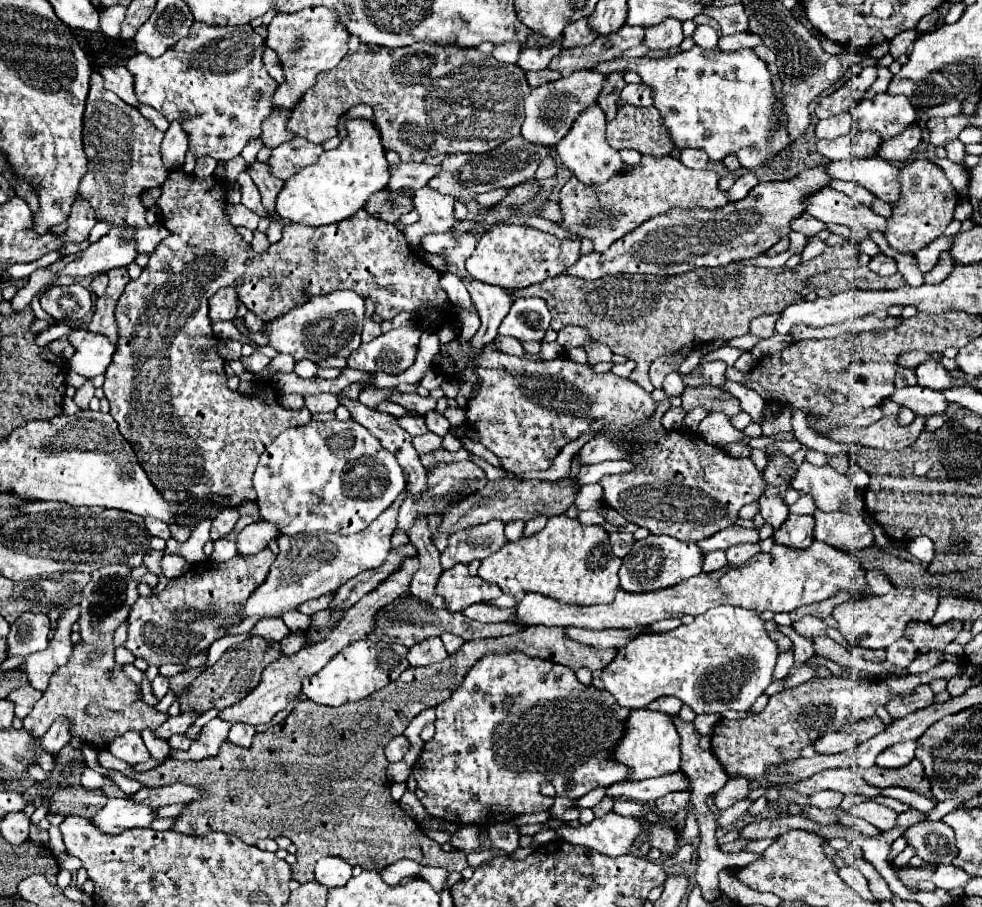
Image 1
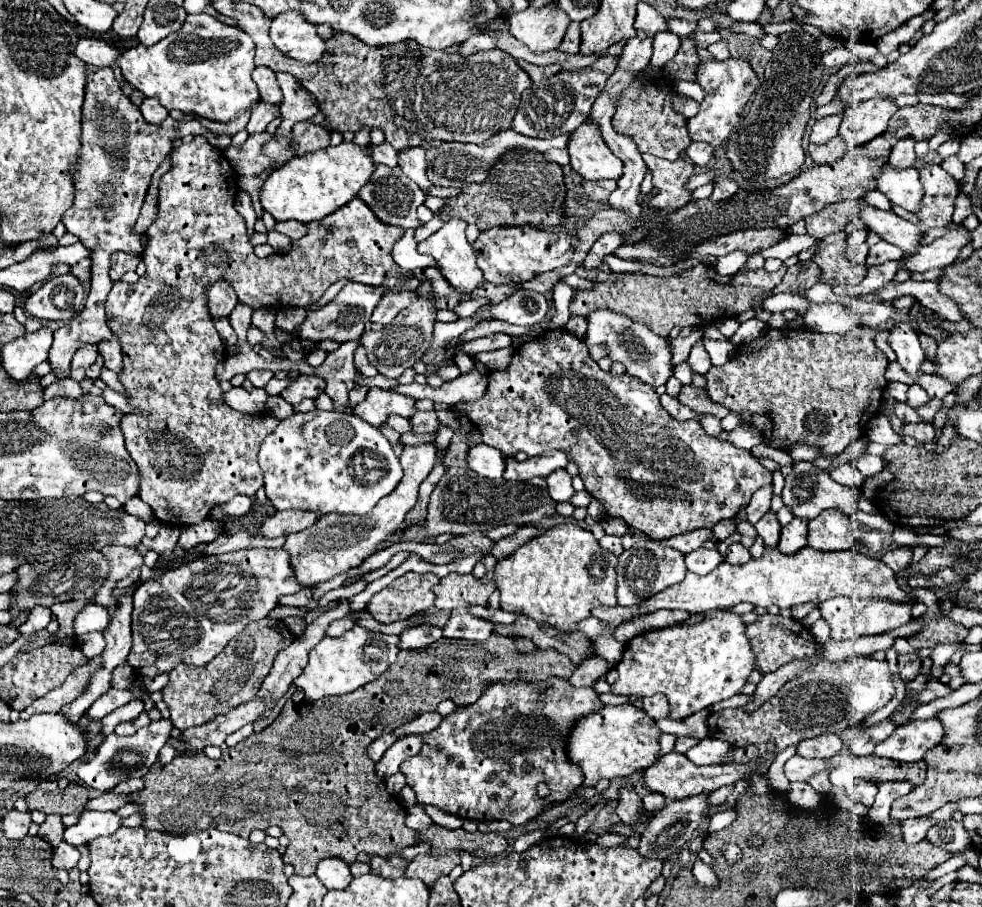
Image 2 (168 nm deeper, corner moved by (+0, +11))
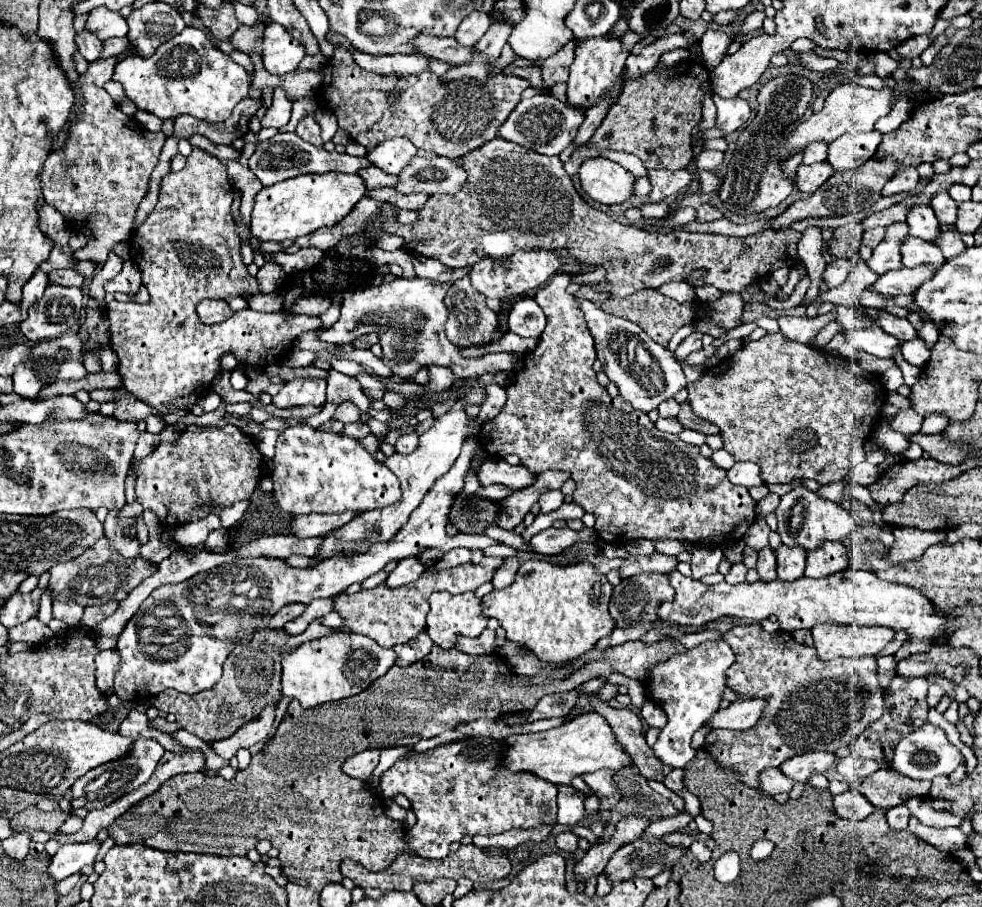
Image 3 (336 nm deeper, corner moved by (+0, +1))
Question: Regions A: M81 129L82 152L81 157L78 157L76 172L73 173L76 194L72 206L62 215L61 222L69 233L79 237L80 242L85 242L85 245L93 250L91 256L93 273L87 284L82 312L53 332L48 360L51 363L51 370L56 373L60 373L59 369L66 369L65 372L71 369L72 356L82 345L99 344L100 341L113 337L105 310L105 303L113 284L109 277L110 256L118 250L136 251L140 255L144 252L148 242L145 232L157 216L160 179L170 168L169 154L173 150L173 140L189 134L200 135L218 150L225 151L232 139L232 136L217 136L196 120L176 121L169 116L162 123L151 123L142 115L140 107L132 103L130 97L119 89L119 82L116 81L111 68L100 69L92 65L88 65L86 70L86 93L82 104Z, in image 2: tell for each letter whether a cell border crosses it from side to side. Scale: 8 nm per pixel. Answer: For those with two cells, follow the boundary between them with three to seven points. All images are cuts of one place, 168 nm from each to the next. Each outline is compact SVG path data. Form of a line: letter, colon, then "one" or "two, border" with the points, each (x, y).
A: two, border (168, 155), (151, 175), (139, 215), (134, 225), (138, 232), (144, 234)

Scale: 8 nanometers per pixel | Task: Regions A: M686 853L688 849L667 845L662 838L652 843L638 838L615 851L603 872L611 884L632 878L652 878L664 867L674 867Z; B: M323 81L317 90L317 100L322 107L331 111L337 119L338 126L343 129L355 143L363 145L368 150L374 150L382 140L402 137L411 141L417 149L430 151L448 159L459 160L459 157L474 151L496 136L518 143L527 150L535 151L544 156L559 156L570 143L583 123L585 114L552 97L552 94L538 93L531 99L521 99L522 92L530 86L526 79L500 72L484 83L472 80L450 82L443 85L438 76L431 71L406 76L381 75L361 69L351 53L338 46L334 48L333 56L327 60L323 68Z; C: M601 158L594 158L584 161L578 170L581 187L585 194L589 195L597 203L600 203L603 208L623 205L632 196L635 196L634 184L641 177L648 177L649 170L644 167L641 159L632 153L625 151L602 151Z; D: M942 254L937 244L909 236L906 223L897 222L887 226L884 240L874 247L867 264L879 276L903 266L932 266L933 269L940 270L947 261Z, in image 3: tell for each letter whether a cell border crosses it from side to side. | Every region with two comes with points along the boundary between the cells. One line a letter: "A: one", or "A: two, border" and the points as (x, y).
A: one
B: two, border (521, 99), (499, 126), (499, 135)
C: two, border (601, 157), (619, 162), (637, 178)
D: two, border (908, 235), (900, 248), (900, 260), (903, 265)

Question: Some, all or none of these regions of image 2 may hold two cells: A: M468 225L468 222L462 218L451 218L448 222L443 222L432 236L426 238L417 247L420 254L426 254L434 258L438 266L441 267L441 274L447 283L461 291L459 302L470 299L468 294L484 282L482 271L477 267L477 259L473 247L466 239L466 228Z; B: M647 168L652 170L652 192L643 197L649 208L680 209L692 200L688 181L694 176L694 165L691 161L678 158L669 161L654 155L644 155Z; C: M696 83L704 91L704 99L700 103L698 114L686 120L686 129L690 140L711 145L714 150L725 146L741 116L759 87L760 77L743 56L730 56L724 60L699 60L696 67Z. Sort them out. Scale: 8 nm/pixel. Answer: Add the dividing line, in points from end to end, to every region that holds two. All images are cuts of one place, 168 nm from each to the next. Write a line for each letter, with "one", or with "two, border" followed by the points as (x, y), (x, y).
A: one
B: one
C: one

